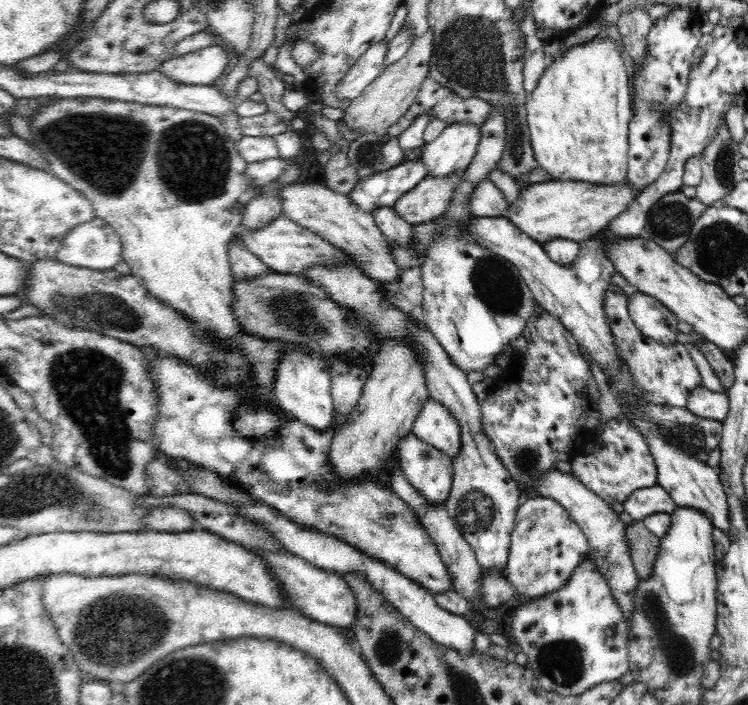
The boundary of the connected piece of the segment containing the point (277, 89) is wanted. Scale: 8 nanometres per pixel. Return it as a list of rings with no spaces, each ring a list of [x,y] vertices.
[[[260,53],[250,62],[248,77],[254,78],[257,81],[257,91],[263,94],[268,110],[284,119],[289,126],[290,121],[295,118],[294,113],[285,109],[280,102],[284,90],[289,86],[283,80],[279,80],[276,77],[273,69],[273,66],[267,65],[264,62],[263,54]]]

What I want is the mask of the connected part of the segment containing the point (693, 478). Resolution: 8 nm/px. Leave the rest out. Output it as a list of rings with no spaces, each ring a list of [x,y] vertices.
[[[634,411],[626,416],[631,418],[633,424],[648,442],[649,450],[656,460],[656,468],[658,469],[657,485],[672,498],[677,507],[697,510],[711,522],[713,528],[721,530],[726,536],[730,537],[730,532],[732,532],[730,505],[728,505],[728,496],[725,494],[725,489],[720,478],[716,475],[715,469],[688,457],[688,455],[684,455],[684,453],[680,453],[676,447],[667,444],[664,439],[660,439],[656,427],[640,421],[638,416],[634,415]]]

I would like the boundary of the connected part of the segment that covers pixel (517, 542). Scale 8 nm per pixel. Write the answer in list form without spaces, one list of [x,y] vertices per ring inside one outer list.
[[[540,496],[529,497],[518,505],[504,572],[516,594],[529,599],[539,597],[559,589],[578,562],[589,555],[589,550],[584,533],[557,502]]]

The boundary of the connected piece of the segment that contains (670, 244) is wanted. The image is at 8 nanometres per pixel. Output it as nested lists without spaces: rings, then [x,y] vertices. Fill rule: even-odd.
[[[681,190],[666,193],[648,210],[640,235],[675,254],[675,250],[688,240],[689,228],[710,208],[712,206],[700,201],[696,195],[688,198]]]

